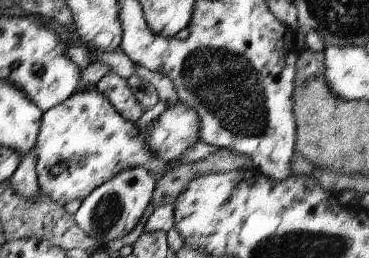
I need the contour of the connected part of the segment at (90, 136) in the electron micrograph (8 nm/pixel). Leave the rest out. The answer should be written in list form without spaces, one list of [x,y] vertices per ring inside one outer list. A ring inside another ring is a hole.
[[[90,85],[86,91],[78,91],[66,99],[64,103],[57,104],[44,113],[40,122],[36,153],[36,172],[39,189],[42,194],[49,196],[60,205],[65,205],[72,200],[88,198],[94,190],[108,183],[116,175],[126,169],[144,167],[158,177],[165,172],[167,164],[155,152],[147,148],[144,136],[139,132],[136,124],[126,120],[113,107],[113,103],[103,94],[98,92],[96,85]]]

